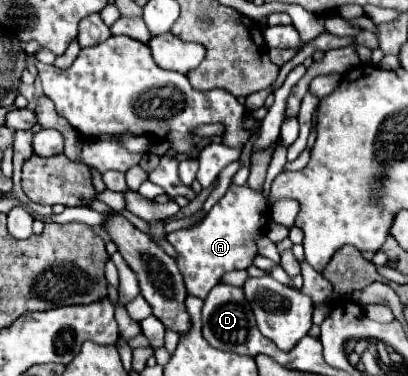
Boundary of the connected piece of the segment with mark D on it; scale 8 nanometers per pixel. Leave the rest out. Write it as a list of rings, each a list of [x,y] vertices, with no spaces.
[[[217,284],[209,296],[205,298],[205,304],[203,304],[203,336],[205,340],[217,348],[217,350],[225,350],[225,352],[237,352],[237,354],[247,354],[247,356],[257,356],[257,354],[267,354],[275,360],[277,352],[277,346],[273,346],[273,342],[269,342],[259,330],[257,330],[257,322],[255,322],[255,316],[253,316],[253,310],[243,294],[243,288],[235,288],[235,286],[229,286],[229,284]]]

